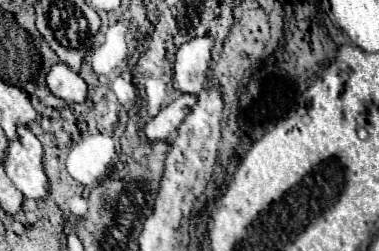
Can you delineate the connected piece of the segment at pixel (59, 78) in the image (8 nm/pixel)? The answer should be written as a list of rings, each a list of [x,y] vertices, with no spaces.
[[[58,63],[50,69],[46,85],[56,97],[66,99],[68,103],[84,103],[88,97],[88,85],[84,79],[64,63]]]

